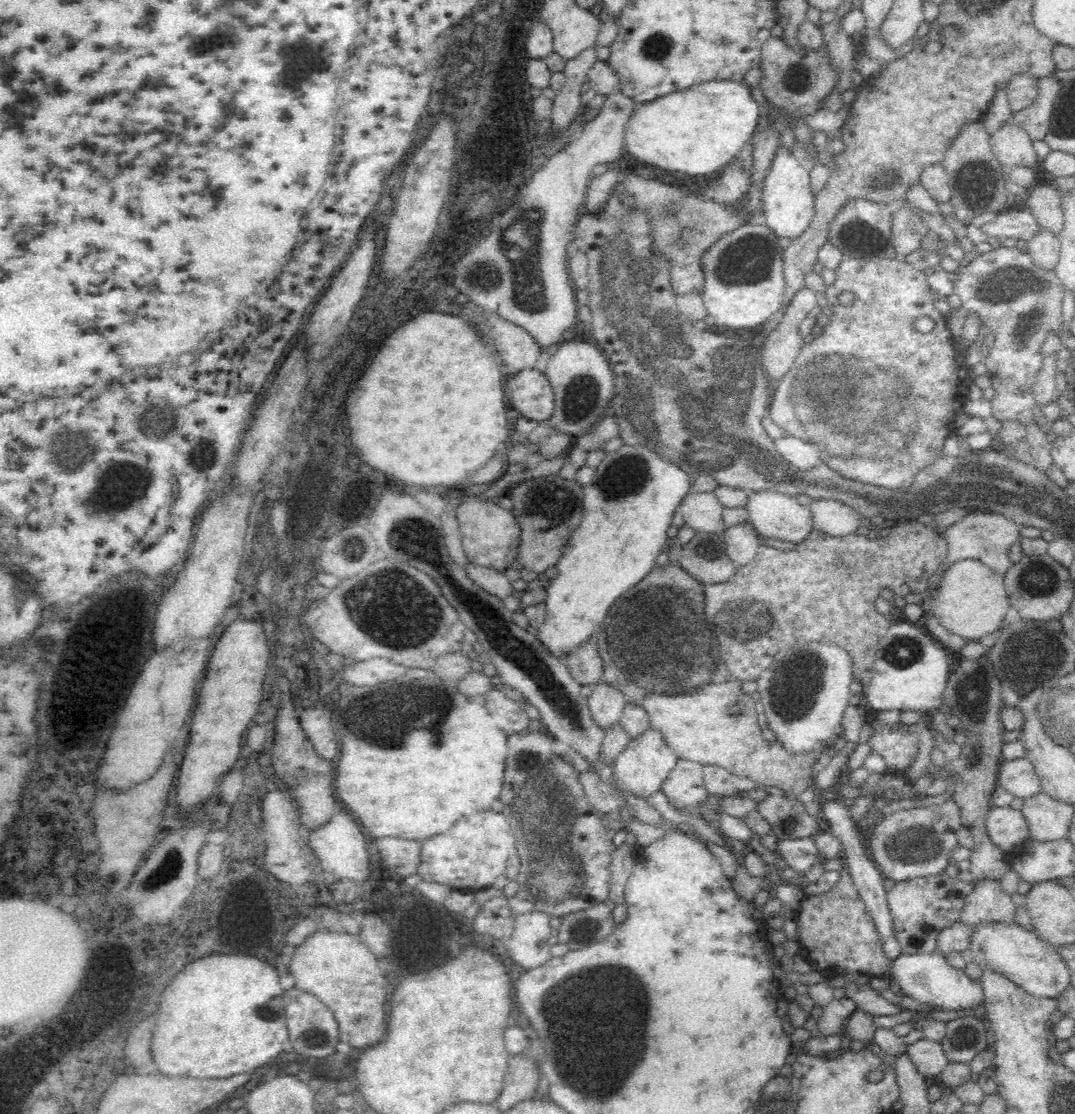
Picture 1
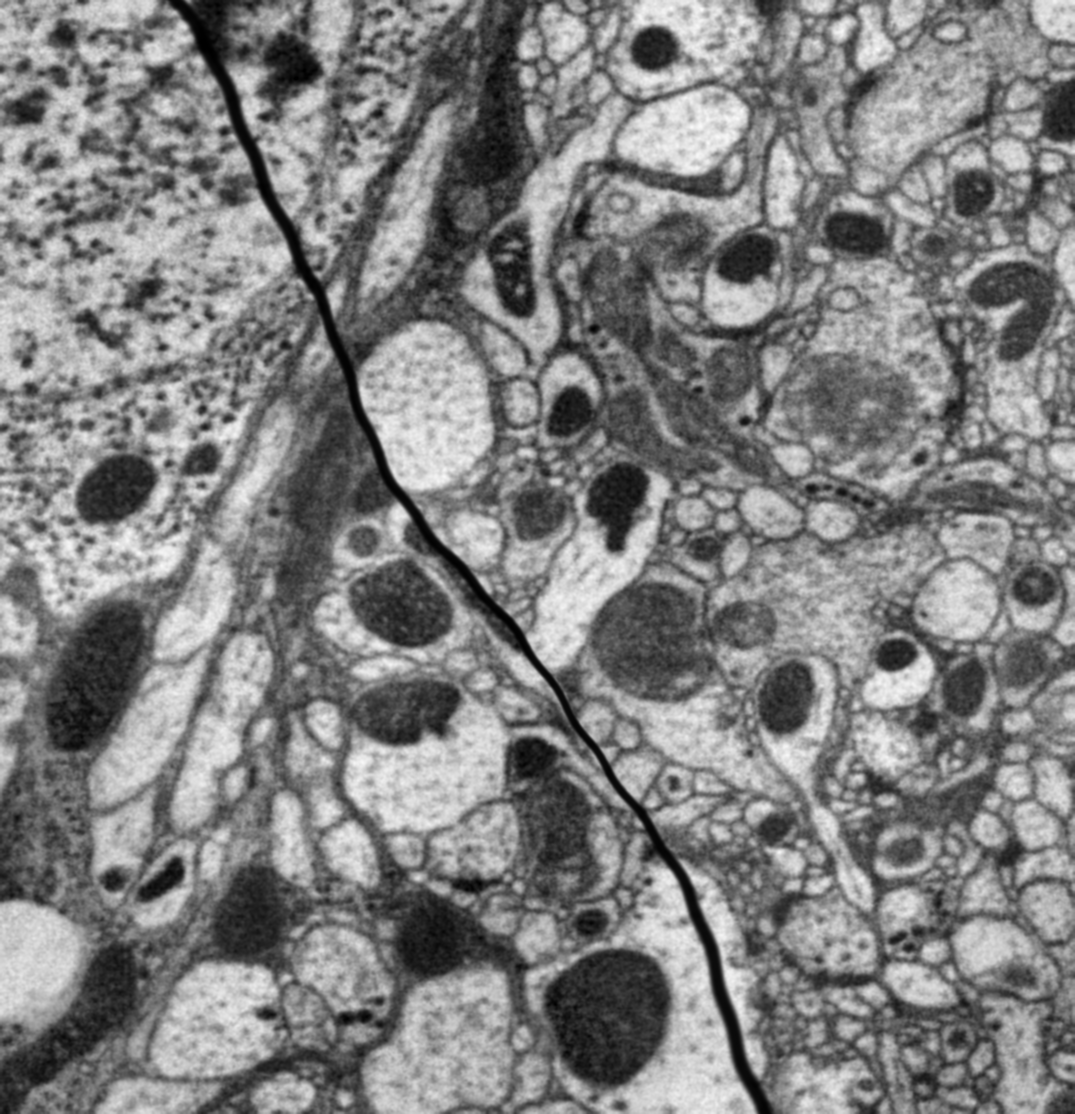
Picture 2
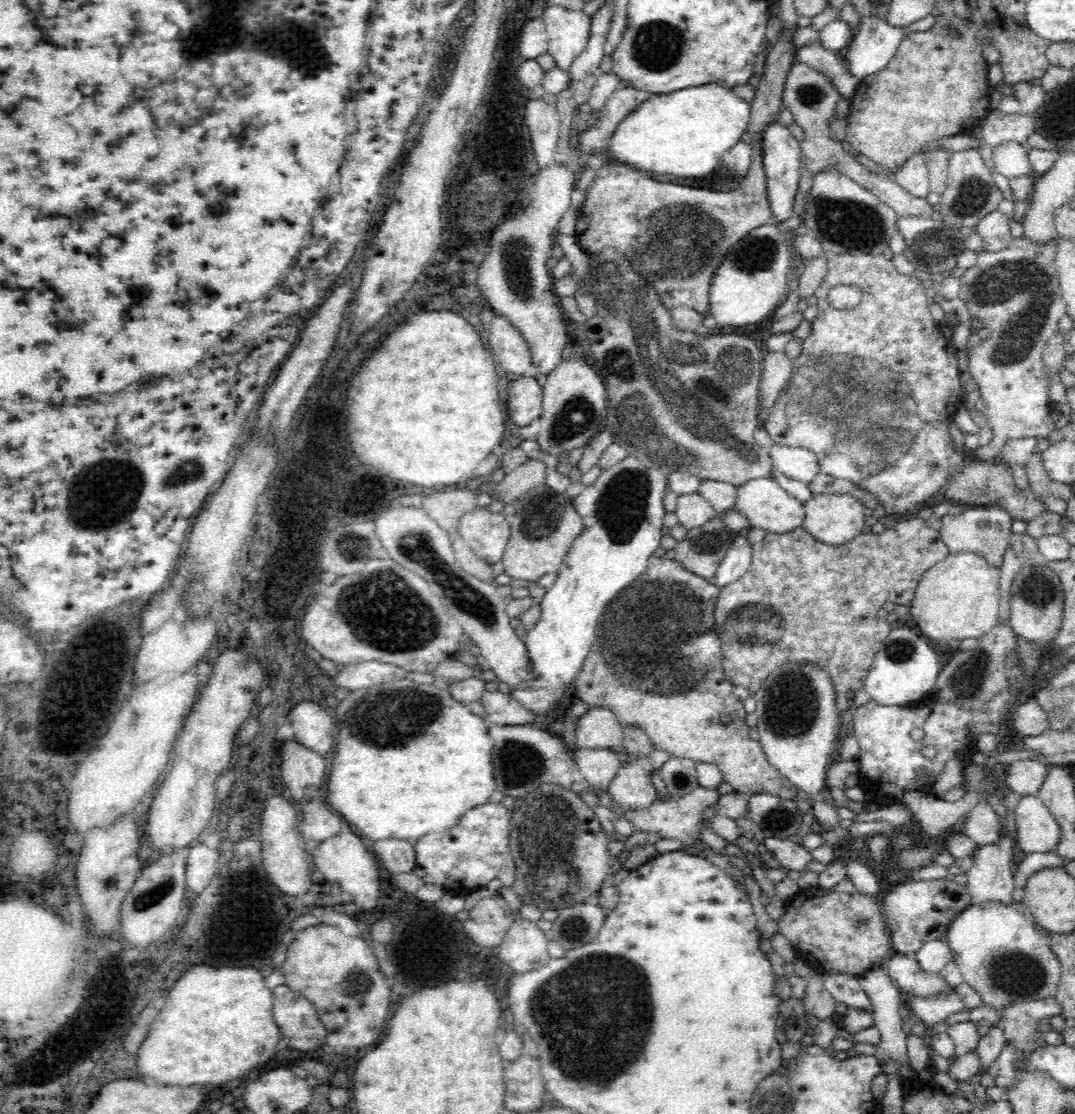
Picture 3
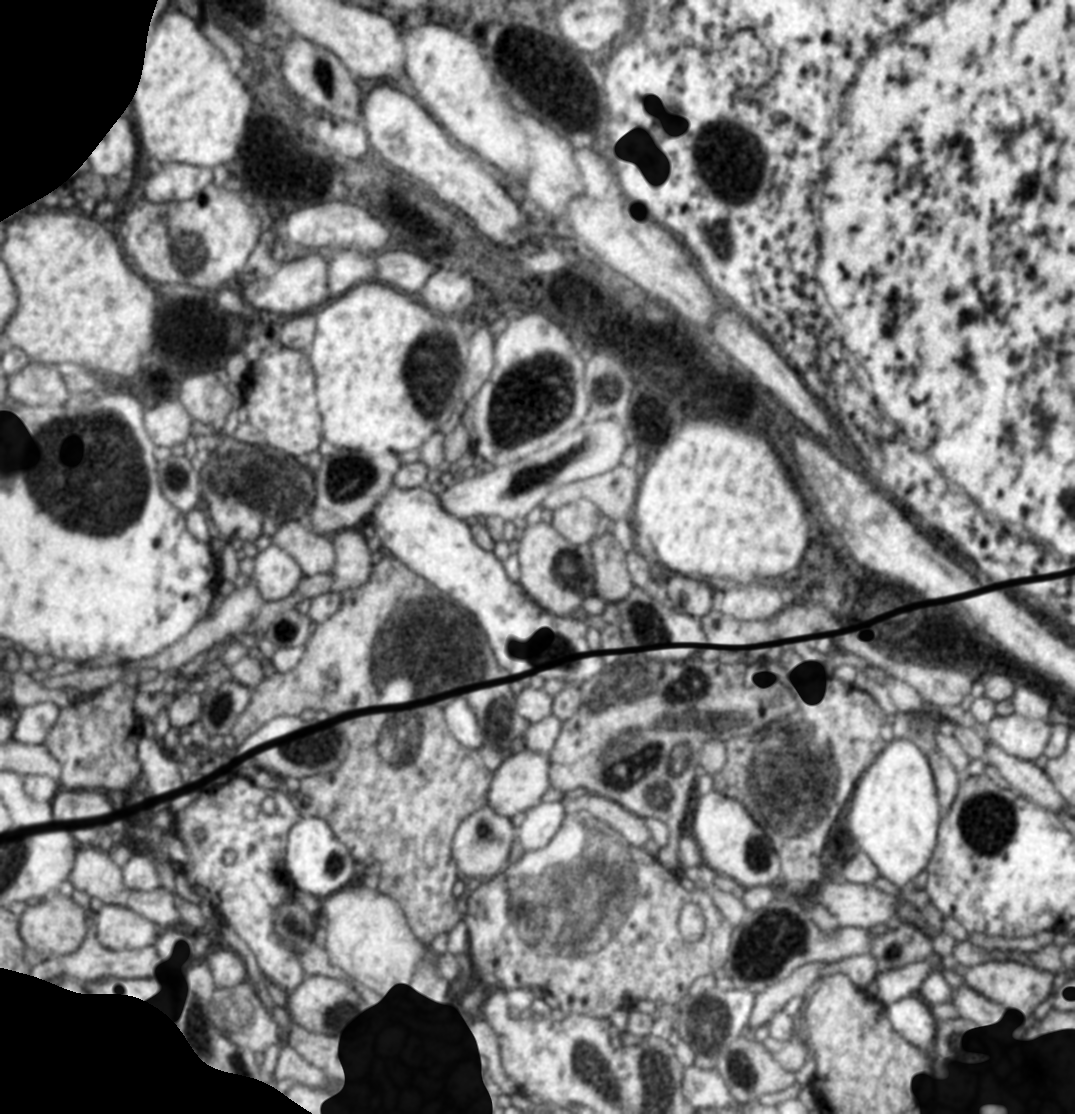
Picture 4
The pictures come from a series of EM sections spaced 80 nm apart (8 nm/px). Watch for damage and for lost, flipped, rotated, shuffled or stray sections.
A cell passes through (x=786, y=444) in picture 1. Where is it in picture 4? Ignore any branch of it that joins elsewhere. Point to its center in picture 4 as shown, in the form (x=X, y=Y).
(x=539, y=826)

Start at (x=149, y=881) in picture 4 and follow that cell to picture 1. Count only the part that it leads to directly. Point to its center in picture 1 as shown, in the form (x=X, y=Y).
(x=1006, y=826)

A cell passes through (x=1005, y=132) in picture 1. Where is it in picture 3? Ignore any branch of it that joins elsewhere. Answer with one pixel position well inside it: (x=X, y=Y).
(x=1010, y=159)

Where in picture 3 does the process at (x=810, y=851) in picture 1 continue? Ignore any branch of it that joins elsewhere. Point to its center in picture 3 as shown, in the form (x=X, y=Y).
(x=793, y=857)

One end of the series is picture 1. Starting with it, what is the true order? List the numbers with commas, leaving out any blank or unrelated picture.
1, 2, 3, 4

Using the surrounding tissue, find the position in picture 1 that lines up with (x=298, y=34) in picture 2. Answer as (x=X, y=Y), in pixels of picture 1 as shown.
(x=311, y=26)

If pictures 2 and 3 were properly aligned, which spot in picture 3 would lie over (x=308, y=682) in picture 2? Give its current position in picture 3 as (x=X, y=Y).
(x=299, y=687)

